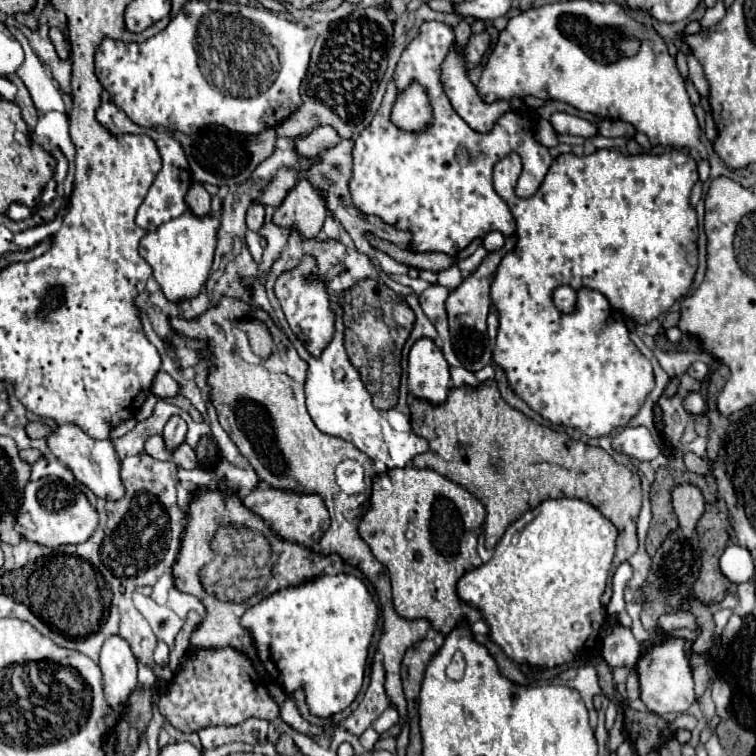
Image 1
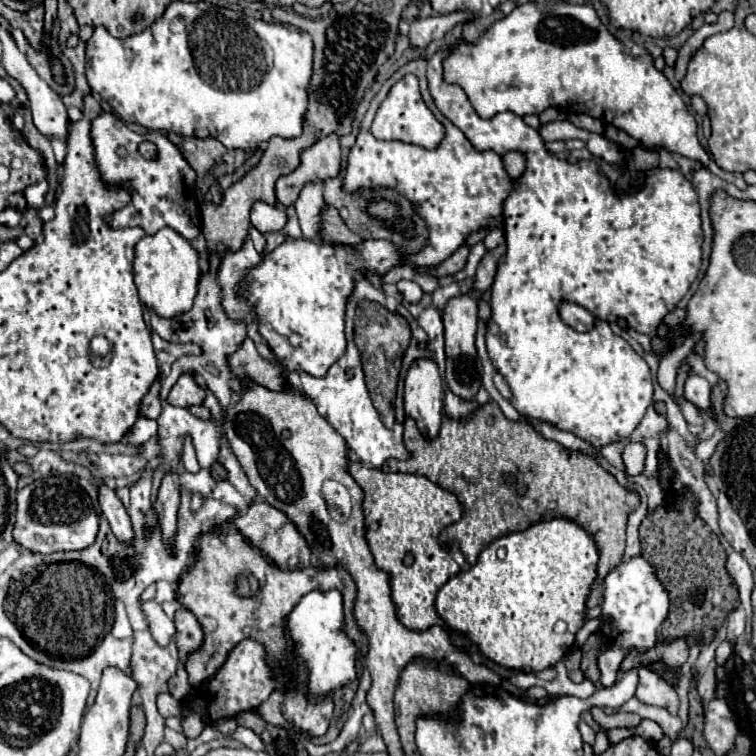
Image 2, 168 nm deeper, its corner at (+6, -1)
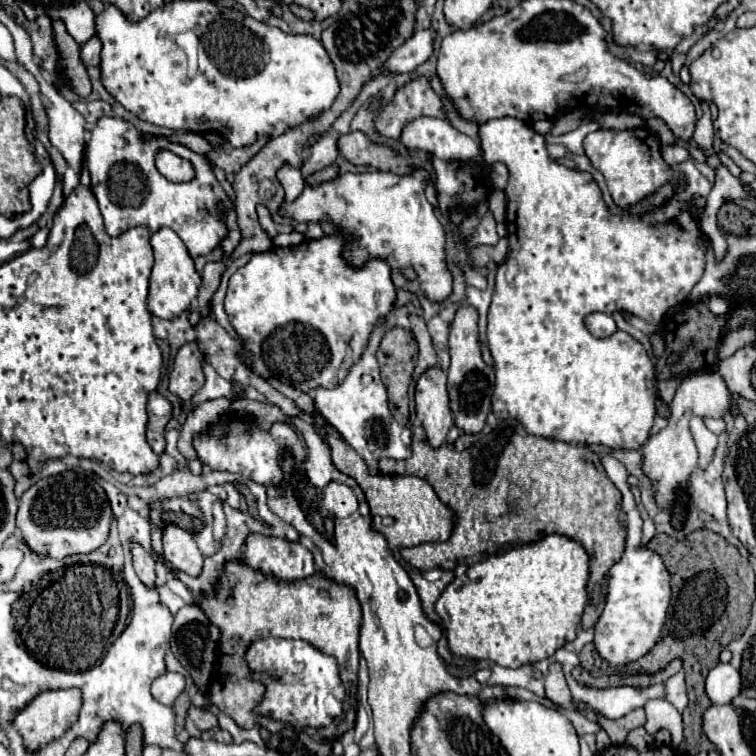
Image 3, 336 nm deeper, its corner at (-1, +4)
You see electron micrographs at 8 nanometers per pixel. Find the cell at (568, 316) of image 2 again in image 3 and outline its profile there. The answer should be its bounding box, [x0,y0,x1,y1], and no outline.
[586,313,616,337]

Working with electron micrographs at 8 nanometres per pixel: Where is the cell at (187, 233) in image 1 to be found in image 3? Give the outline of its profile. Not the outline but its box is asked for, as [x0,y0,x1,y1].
[148,227,200,319]

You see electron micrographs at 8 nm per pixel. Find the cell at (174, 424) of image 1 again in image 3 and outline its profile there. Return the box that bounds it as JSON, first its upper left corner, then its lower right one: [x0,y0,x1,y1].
[162,525,204,577]

